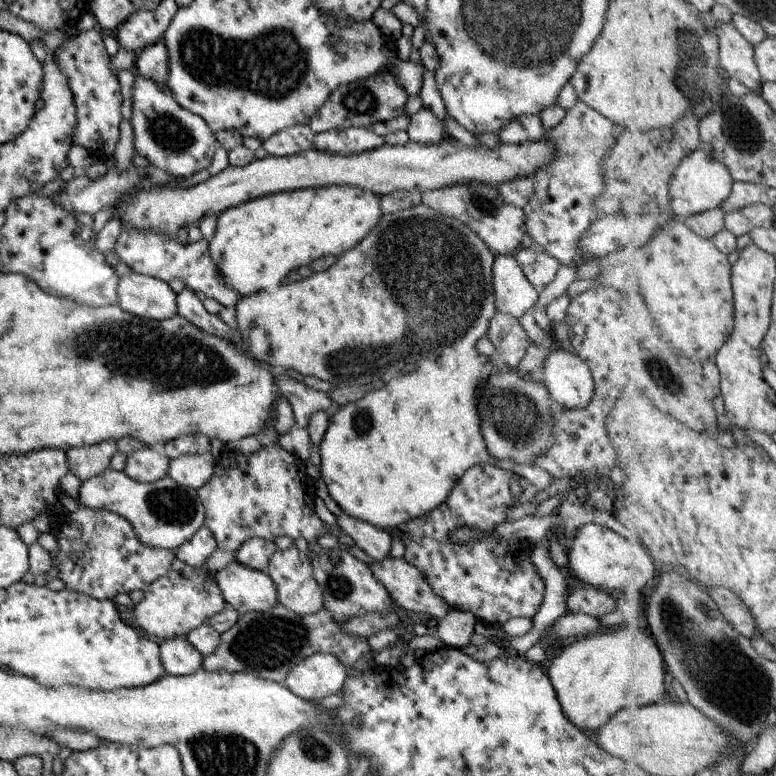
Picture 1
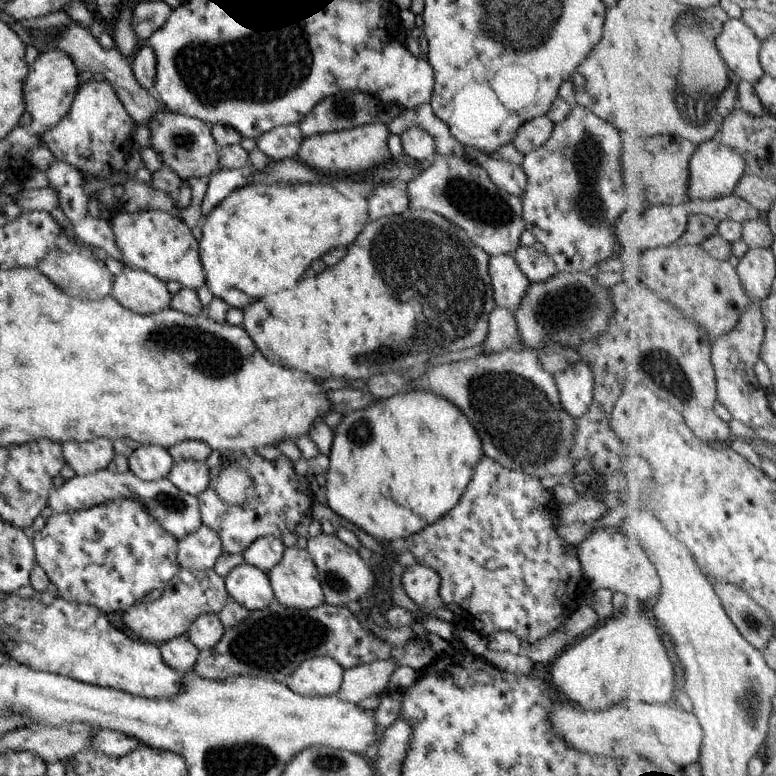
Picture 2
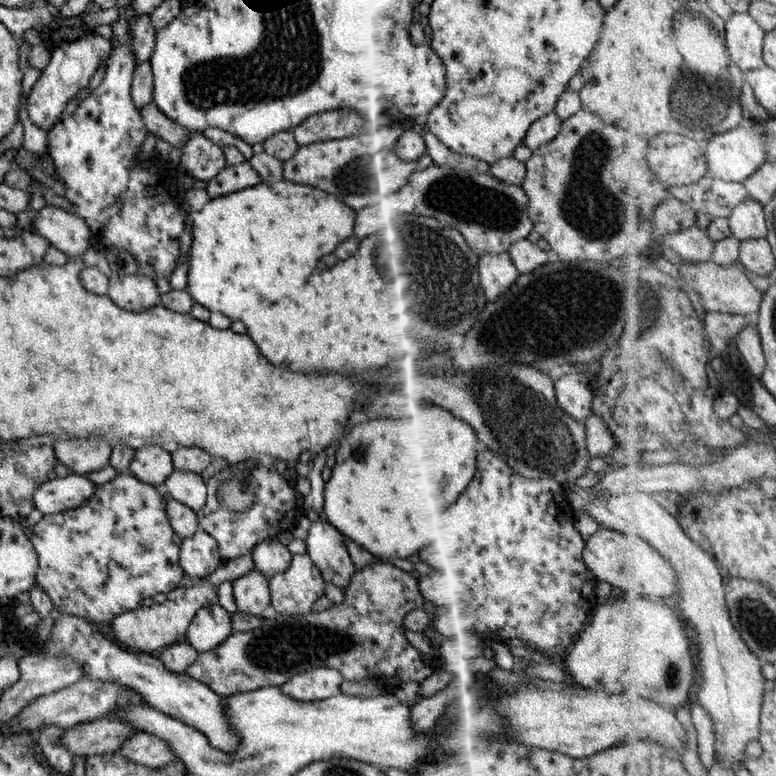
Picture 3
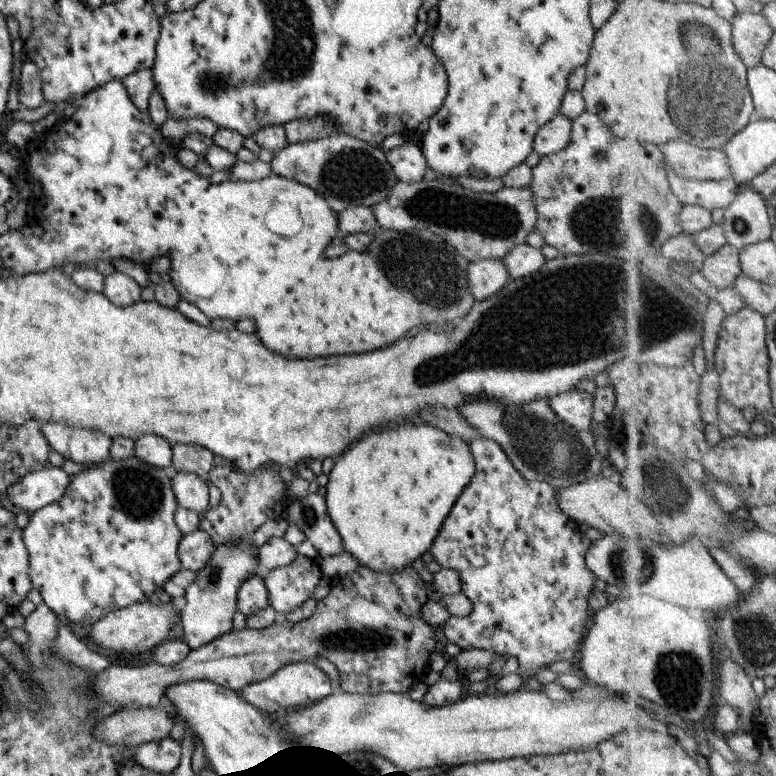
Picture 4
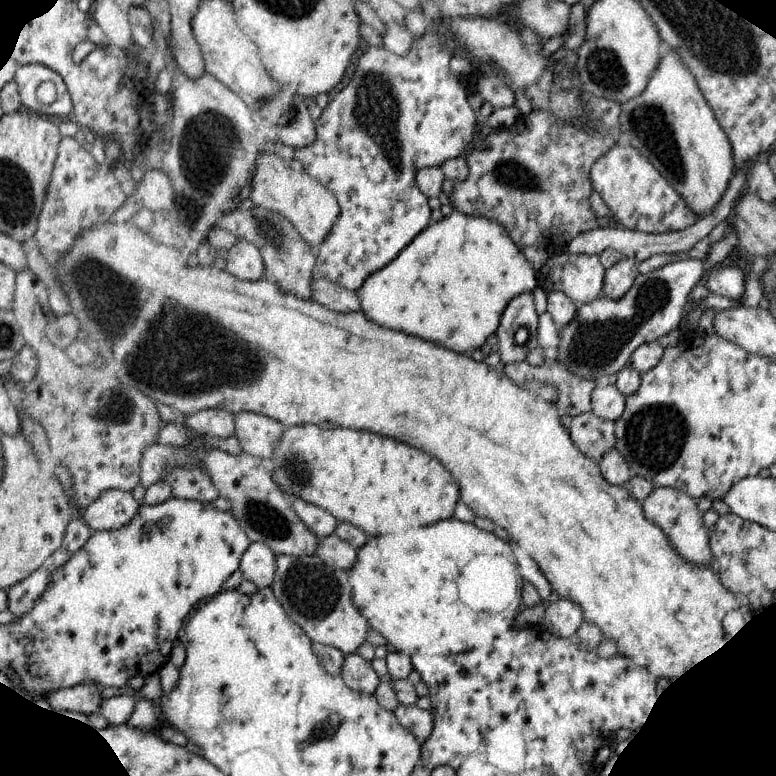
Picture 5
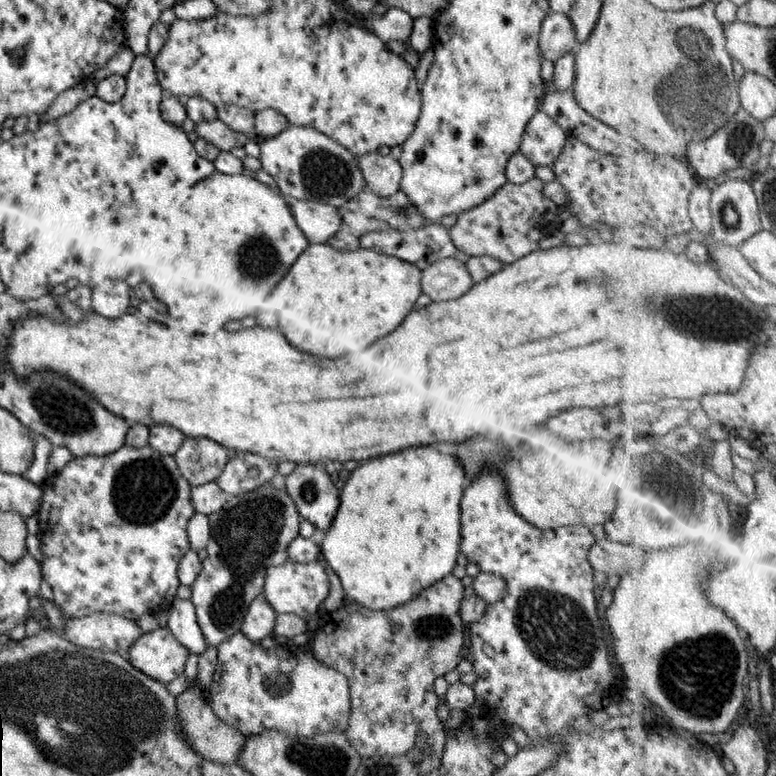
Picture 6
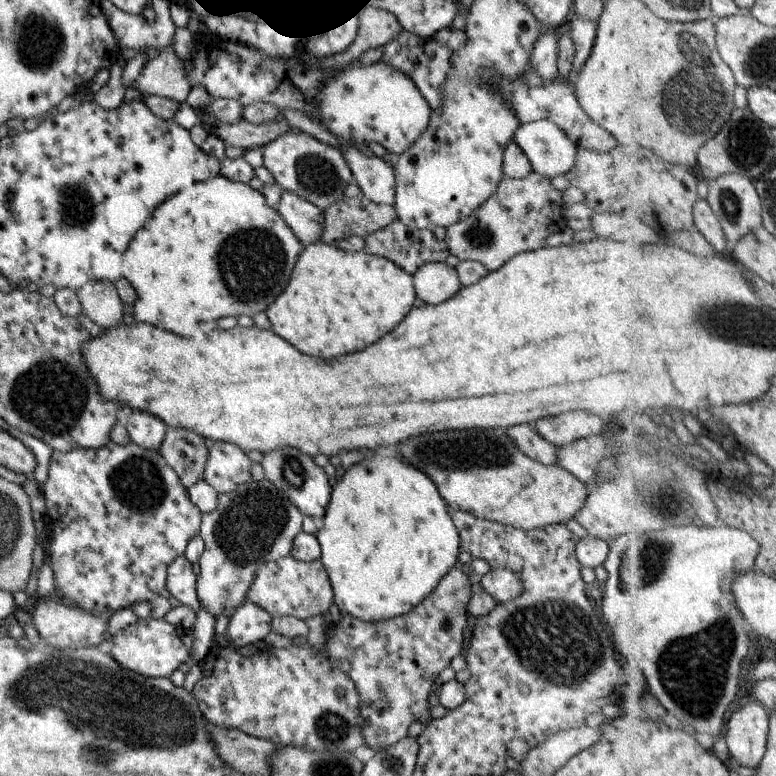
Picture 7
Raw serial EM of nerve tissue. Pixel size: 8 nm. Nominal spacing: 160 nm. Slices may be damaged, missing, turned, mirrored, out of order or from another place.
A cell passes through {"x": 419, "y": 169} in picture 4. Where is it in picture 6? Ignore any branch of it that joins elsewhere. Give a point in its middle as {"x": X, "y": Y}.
{"x": 382, "y": 174}

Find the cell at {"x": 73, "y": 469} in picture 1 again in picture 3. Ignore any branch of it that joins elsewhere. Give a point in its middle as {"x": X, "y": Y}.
{"x": 82, "y": 457}

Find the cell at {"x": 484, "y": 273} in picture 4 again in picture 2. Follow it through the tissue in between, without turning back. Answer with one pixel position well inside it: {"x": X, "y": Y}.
{"x": 508, "y": 284}

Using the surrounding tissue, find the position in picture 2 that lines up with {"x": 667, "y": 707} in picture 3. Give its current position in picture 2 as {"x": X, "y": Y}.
{"x": 668, "y": 711}

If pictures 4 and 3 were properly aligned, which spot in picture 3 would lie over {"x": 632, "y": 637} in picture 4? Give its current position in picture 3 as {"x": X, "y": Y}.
{"x": 631, "y": 633}

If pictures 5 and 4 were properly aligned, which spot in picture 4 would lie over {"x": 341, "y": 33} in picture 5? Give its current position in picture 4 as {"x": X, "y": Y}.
{"x": 619, "y": 662}

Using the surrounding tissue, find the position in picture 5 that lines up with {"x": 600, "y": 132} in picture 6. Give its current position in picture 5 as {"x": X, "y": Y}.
{"x": 69, "y": 486}

